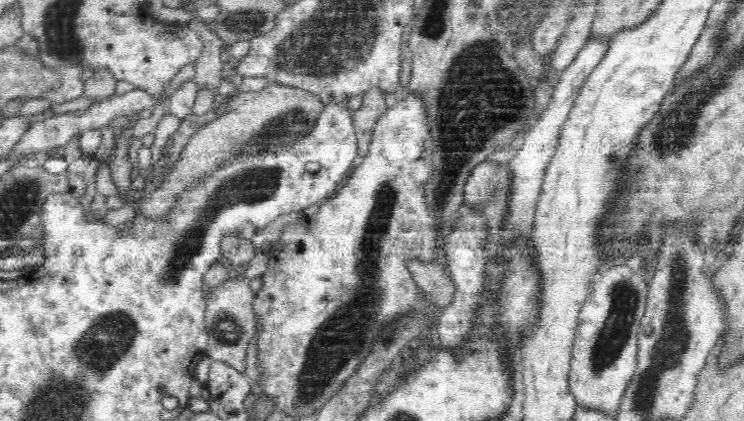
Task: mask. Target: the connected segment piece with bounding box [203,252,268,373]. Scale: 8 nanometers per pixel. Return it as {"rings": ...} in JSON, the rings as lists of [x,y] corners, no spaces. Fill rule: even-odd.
{"rings":[[[257,252],[256,258],[250,260],[248,266],[240,272],[213,287],[207,287],[204,309],[205,333],[208,339],[207,356],[215,361],[222,361],[233,366],[239,372],[245,371],[245,356],[248,346],[255,334],[255,322],[252,312],[254,293],[250,290],[249,281],[261,277],[268,265],[268,255]]]}

